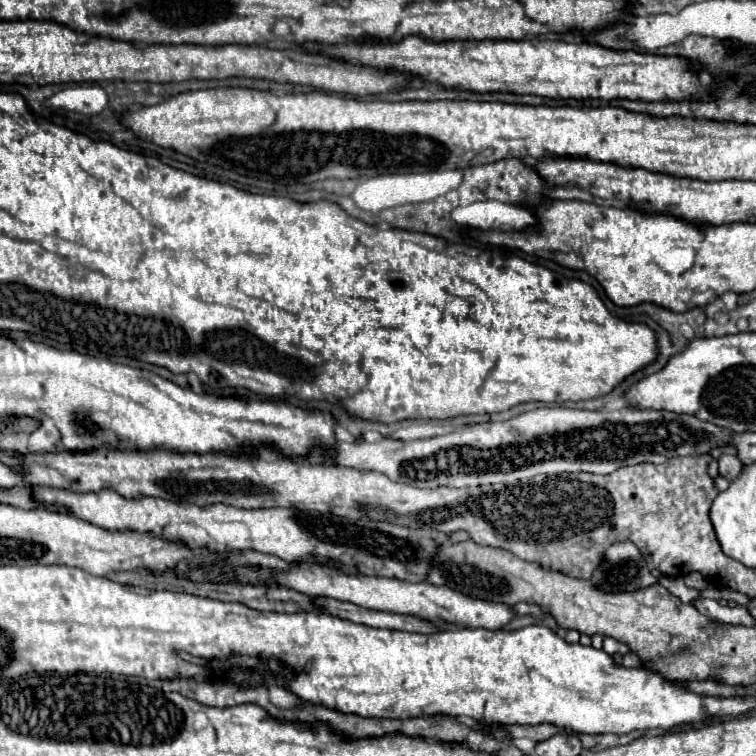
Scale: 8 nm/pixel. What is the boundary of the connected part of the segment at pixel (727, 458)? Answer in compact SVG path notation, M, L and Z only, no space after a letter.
M722 455L718 459L718 469L720 469L720 475L734 481L740 473L742 473L742 467L744 463L738 459L738 457L732 457L732 455Z

